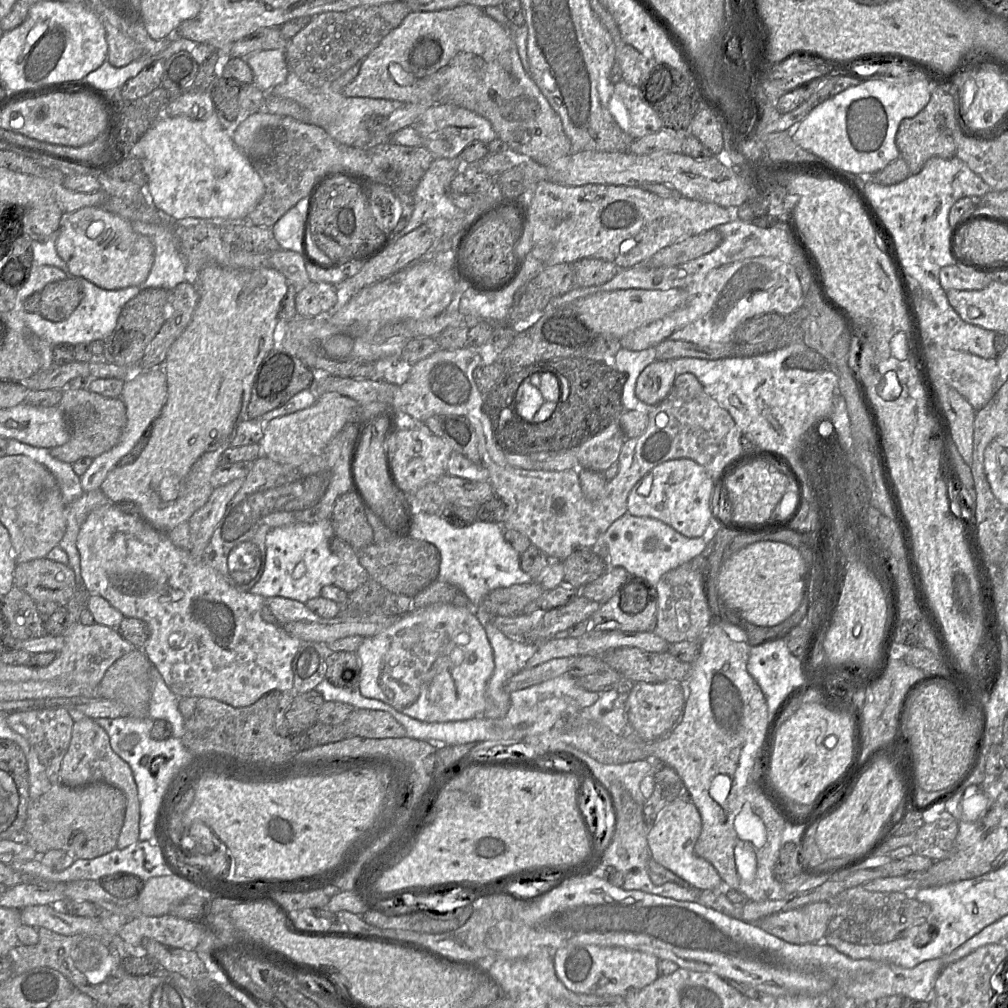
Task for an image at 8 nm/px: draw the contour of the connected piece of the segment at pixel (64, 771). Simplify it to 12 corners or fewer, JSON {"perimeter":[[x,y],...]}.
{"perimeter":[[85,716],[73,724],[60,783],[104,782],[126,798],[116,849],[137,842],[140,802],[132,770],[106,731]]}

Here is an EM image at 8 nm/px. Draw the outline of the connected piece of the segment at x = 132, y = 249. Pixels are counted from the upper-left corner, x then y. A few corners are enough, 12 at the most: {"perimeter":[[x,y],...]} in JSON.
{"perimeter":[[102,207],[63,214],[55,246],[72,276],[140,284],[152,241]]}

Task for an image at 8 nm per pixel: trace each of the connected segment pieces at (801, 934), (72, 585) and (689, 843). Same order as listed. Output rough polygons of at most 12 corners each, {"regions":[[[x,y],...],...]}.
{"regions":[[[829,903],[766,916],[758,926],[785,942],[823,941]],[[48,558],[17,563],[14,586],[65,606],[73,570]],[[689,797],[648,826],[650,857],[705,890],[724,883],[695,854],[700,813]]]}

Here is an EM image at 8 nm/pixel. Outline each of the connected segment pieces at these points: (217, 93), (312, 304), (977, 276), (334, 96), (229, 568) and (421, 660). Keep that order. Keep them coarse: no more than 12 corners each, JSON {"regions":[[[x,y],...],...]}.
{"regions":[[[218,77],[209,87],[218,117],[234,121],[240,83]],[[311,281],[296,295],[303,318],[328,315],[335,287]],[[960,264],[941,268],[947,290],[981,290],[991,275]],[[359,60],[327,88],[295,73],[270,93],[298,103],[308,123],[354,147],[370,139],[366,118],[402,103],[344,95]],[[364,426],[304,463],[261,455],[203,561],[233,588],[261,578],[274,528],[331,519],[354,489]],[[437,603],[356,653],[362,696],[429,723],[484,716],[484,627]]]}

